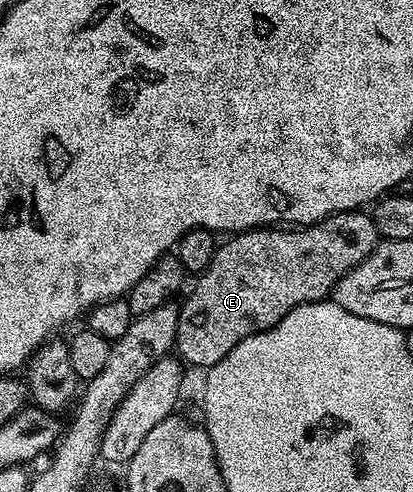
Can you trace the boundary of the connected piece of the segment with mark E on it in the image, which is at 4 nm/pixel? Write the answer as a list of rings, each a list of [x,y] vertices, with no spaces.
[[[355,211],[353,213],[333,213],[331,217],[324,218],[314,225],[304,225],[301,227],[263,227],[260,229],[248,229],[244,233],[235,233],[229,239],[217,246],[212,255],[211,262],[208,263],[203,270],[198,281],[194,285],[194,290],[186,297],[186,306],[183,304],[178,311],[178,326],[176,327],[176,339],[174,340],[174,349],[177,356],[181,358],[187,366],[198,366],[202,369],[209,369],[210,366],[220,363],[224,359],[224,355],[228,355],[228,351],[232,351],[232,347],[236,347],[236,343],[240,343],[244,339],[248,339],[252,335],[256,335],[260,331],[272,328],[276,323],[280,323],[280,319],[284,319],[284,315],[288,315],[288,311],[292,311],[296,307],[300,307],[304,303],[312,303],[313,301],[327,300],[333,294],[336,283],[348,271],[352,271],[352,267],[356,267],[364,259],[368,259],[368,255],[378,245],[380,238],[378,236],[378,228],[374,222],[373,216],[366,211]]]

